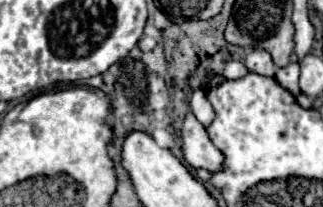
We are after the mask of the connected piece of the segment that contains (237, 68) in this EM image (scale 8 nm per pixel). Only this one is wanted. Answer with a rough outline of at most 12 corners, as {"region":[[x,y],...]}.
{"region":[[229,62],[223,76],[237,80],[249,74],[243,62]]}

